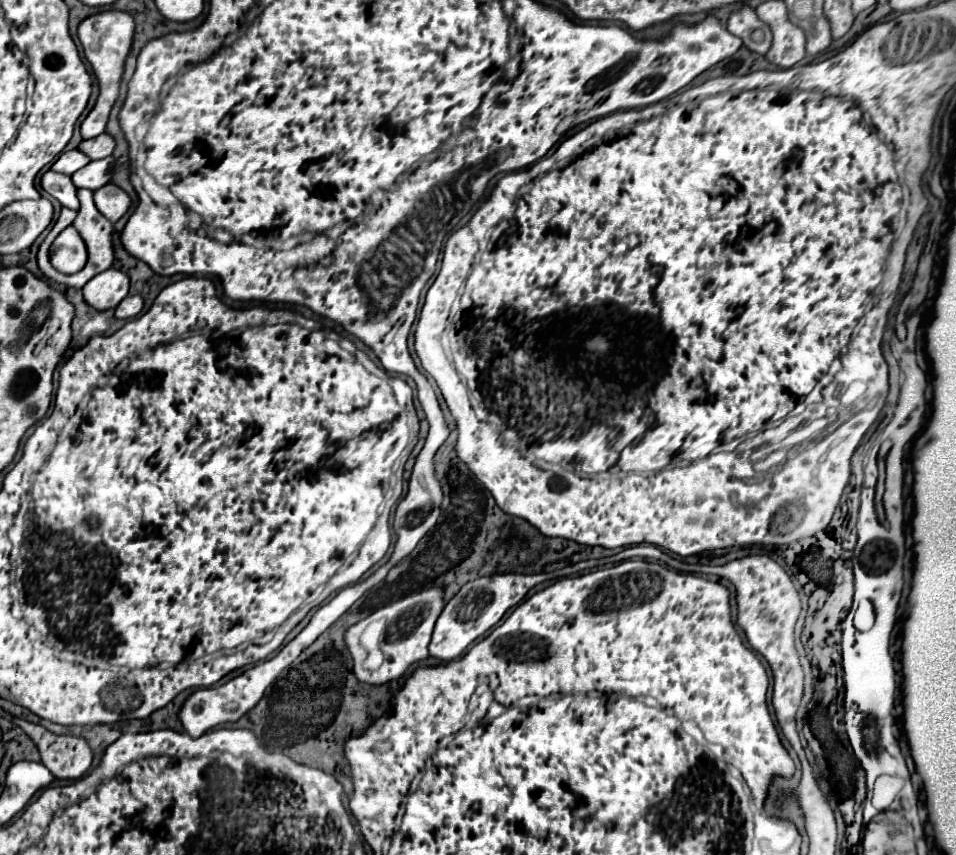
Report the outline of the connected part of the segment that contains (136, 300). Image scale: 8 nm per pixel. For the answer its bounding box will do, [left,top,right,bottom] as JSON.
[116,295,144,319]

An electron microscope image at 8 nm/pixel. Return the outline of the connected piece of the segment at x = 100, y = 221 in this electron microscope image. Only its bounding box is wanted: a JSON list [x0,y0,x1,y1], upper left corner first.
[72,189,114,269]

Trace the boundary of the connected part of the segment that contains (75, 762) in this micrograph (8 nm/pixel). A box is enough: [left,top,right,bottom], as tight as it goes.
[14,717,94,779]

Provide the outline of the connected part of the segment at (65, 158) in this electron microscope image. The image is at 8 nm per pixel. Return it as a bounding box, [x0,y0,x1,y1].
[52,149,90,175]

